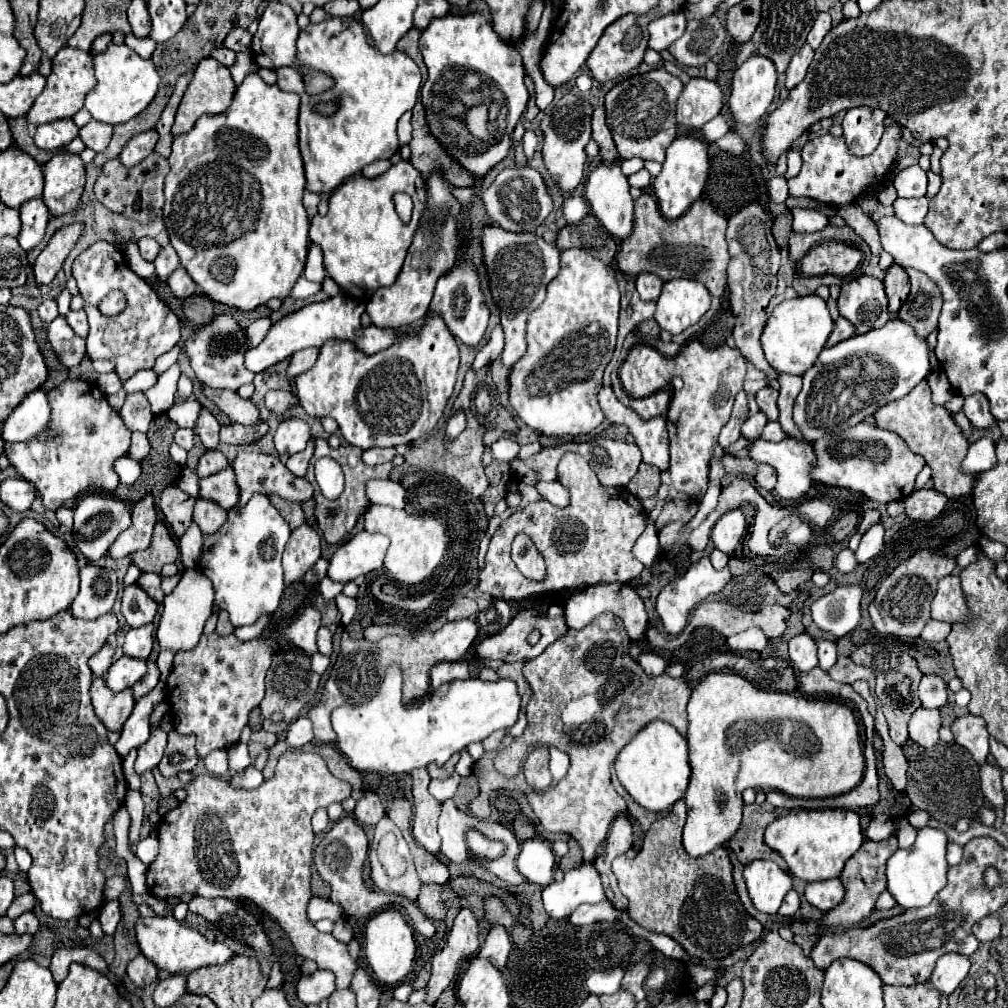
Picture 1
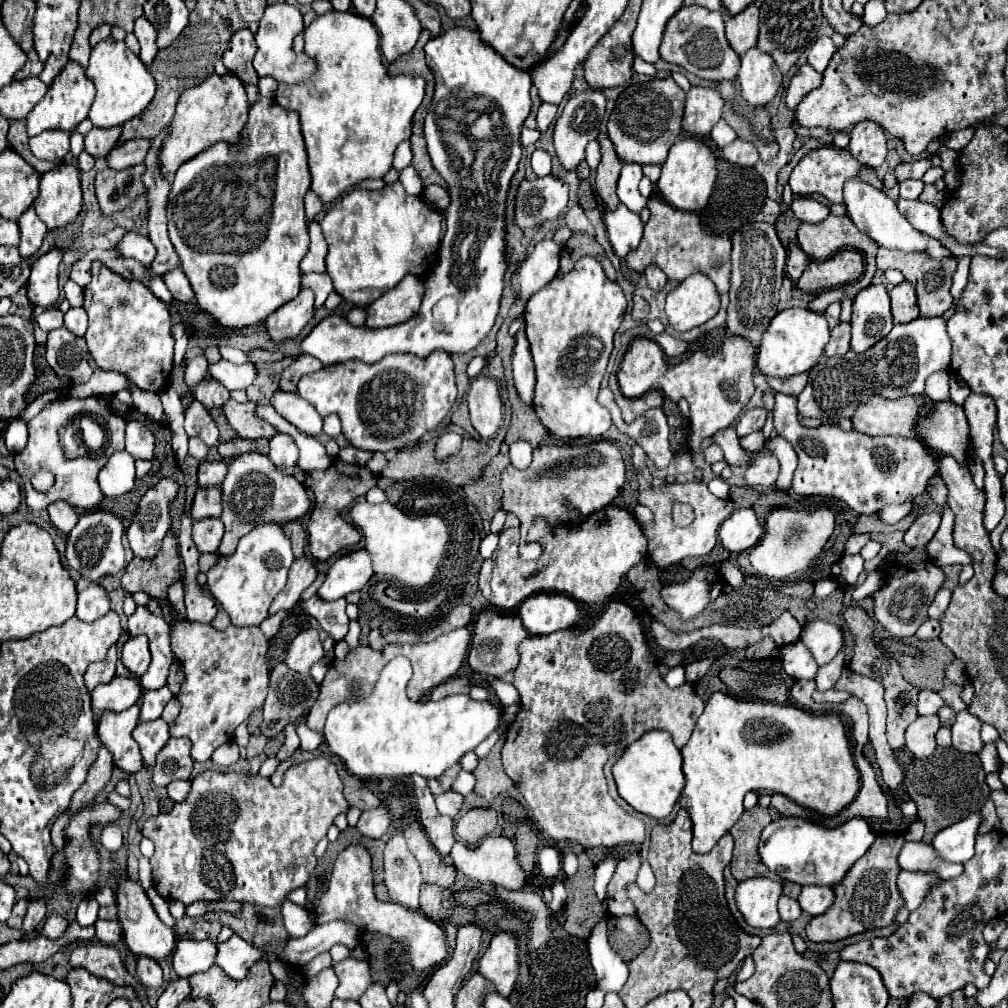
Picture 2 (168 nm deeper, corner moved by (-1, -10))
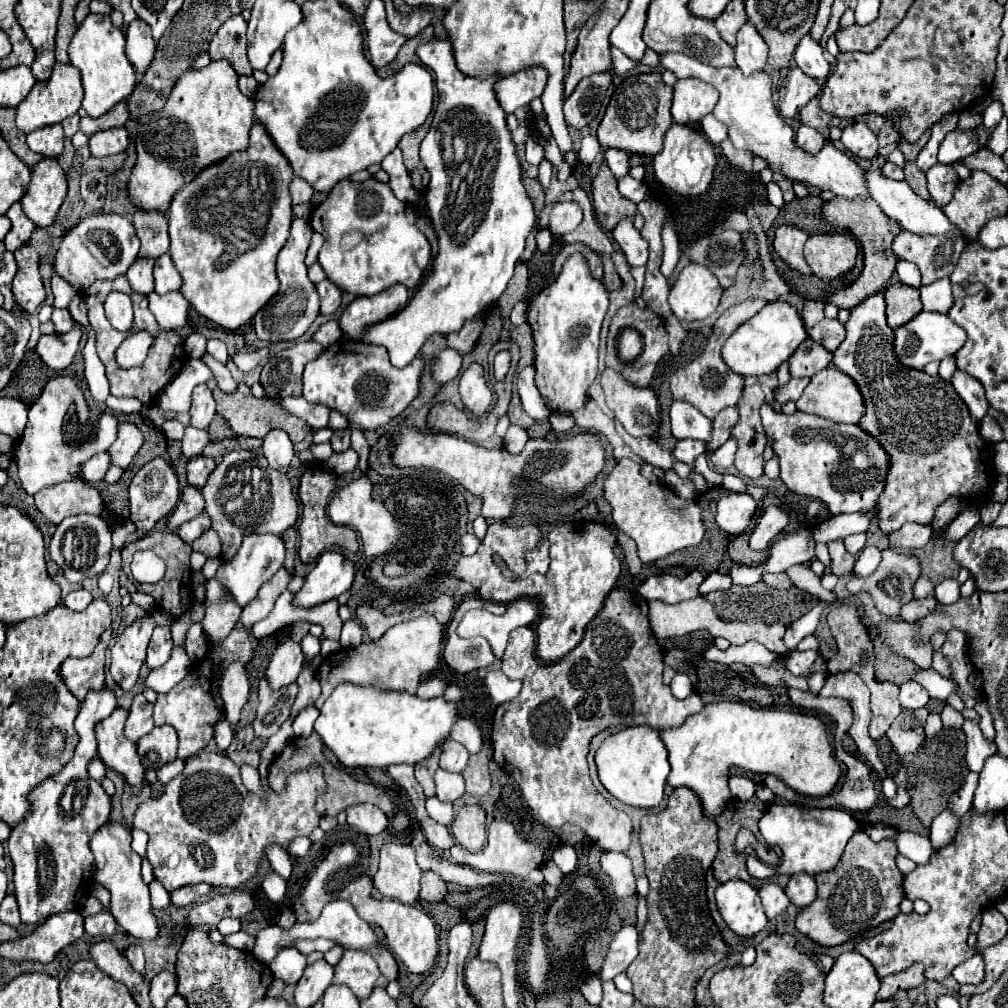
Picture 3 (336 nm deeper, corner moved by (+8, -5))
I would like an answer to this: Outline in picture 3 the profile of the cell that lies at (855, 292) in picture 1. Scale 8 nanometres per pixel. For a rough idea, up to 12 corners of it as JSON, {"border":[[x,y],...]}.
{"border":[[883,294],[845,326],[833,366],[889,458],[877,526],[979,508],[993,444],[951,382],[899,364]]}

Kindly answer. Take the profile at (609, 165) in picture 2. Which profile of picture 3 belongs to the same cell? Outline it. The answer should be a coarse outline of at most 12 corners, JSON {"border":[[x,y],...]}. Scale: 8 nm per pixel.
{"border":[[607,166],[593,180],[599,226],[611,232],[633,218],[637,204],[623,198]]}

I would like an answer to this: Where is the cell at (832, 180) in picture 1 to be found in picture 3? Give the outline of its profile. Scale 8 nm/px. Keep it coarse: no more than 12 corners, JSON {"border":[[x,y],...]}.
{"border":[[801,126],[795,140],[805,152],[817,154],[825,138],[815,128]]}

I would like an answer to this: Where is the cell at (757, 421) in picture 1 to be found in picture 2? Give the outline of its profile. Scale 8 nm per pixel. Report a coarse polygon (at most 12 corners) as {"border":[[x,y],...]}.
{"border":[[762,431],[750,433],[740,439],[748,451],[758,451],[766,437]]}

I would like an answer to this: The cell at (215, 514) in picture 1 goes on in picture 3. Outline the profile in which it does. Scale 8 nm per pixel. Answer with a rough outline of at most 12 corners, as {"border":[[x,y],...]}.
{"border":[[209,516],[181,524],[177,534],[183,542],[195,542],[209,526]]}

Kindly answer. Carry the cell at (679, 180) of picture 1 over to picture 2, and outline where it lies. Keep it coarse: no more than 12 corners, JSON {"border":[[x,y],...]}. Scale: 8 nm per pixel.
{"border":[[684,137],[662,165],[668,205],[700,211],[716,181],[716,157]]}

